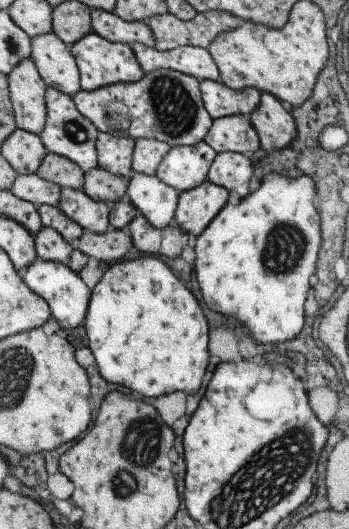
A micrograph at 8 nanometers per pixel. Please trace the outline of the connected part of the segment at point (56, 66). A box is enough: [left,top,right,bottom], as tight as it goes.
[30,31,81,96]

